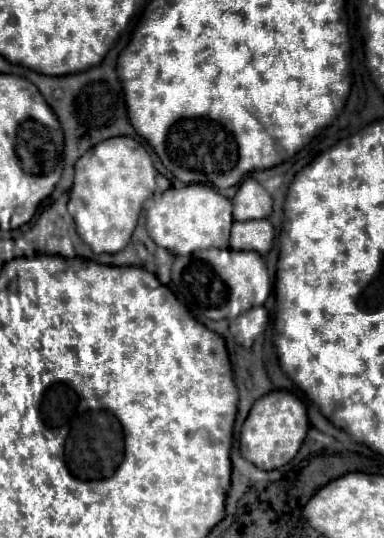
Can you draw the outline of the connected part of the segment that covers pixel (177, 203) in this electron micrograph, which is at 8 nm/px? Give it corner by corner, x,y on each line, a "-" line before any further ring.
203,184
169,188
167,192
163,192
161,200
147,210
149,236
157,246
167,248
175,256
207,248
229,248
231,224
231,200
221,196
215,188

